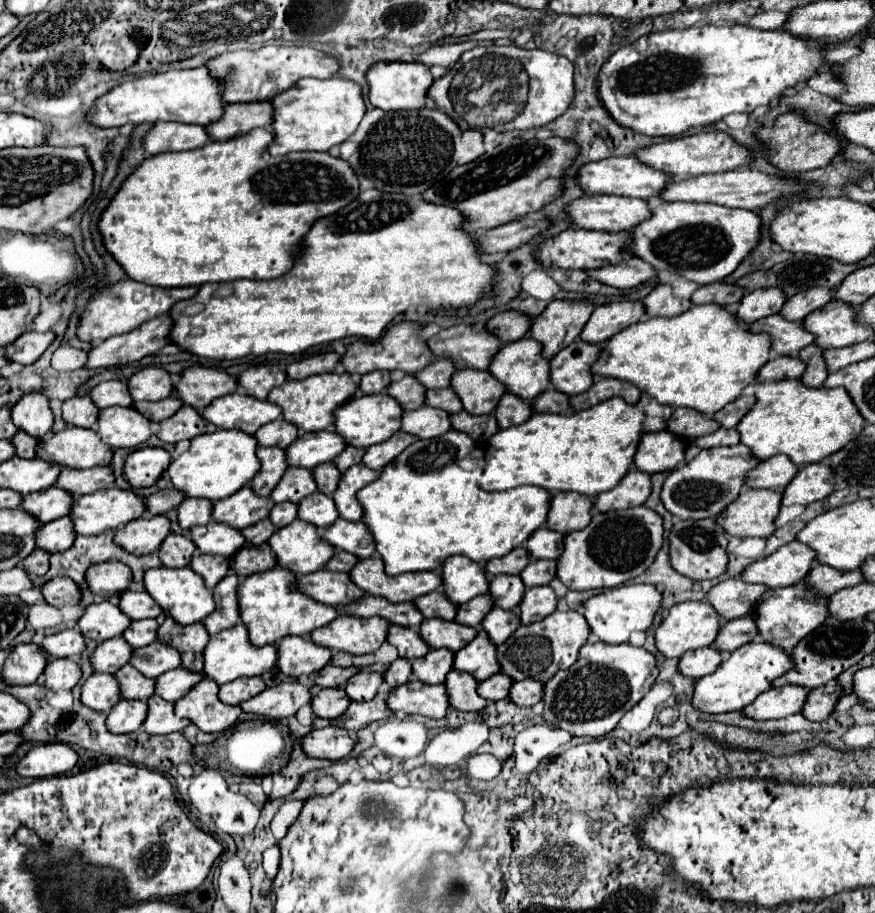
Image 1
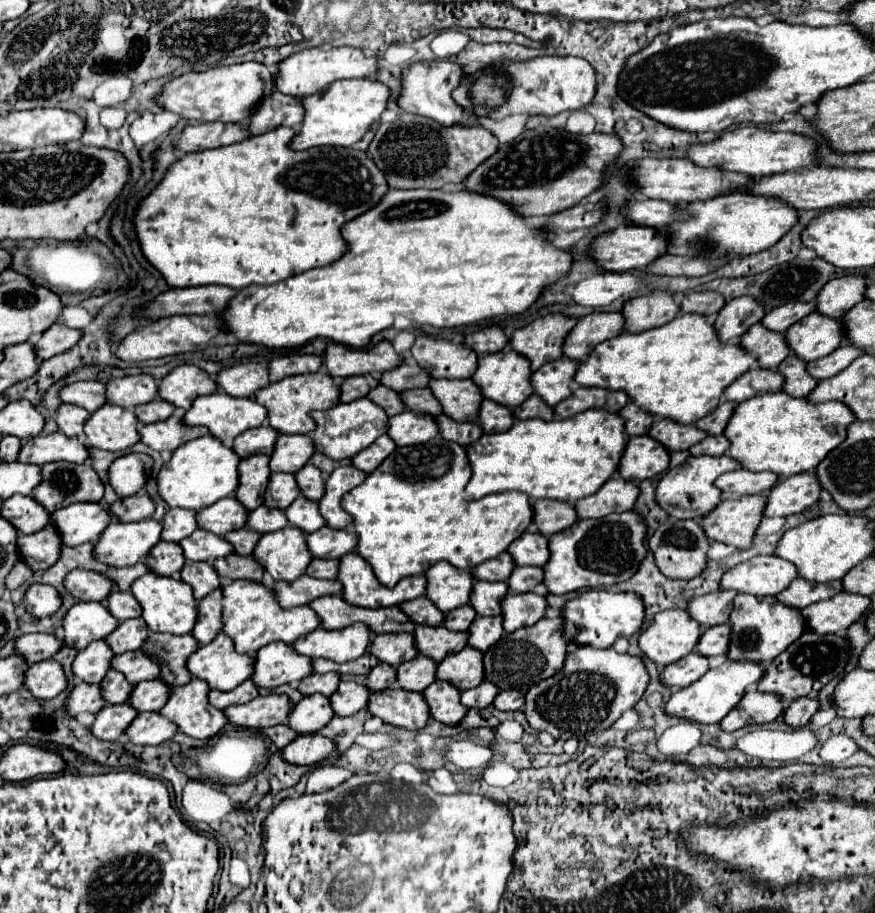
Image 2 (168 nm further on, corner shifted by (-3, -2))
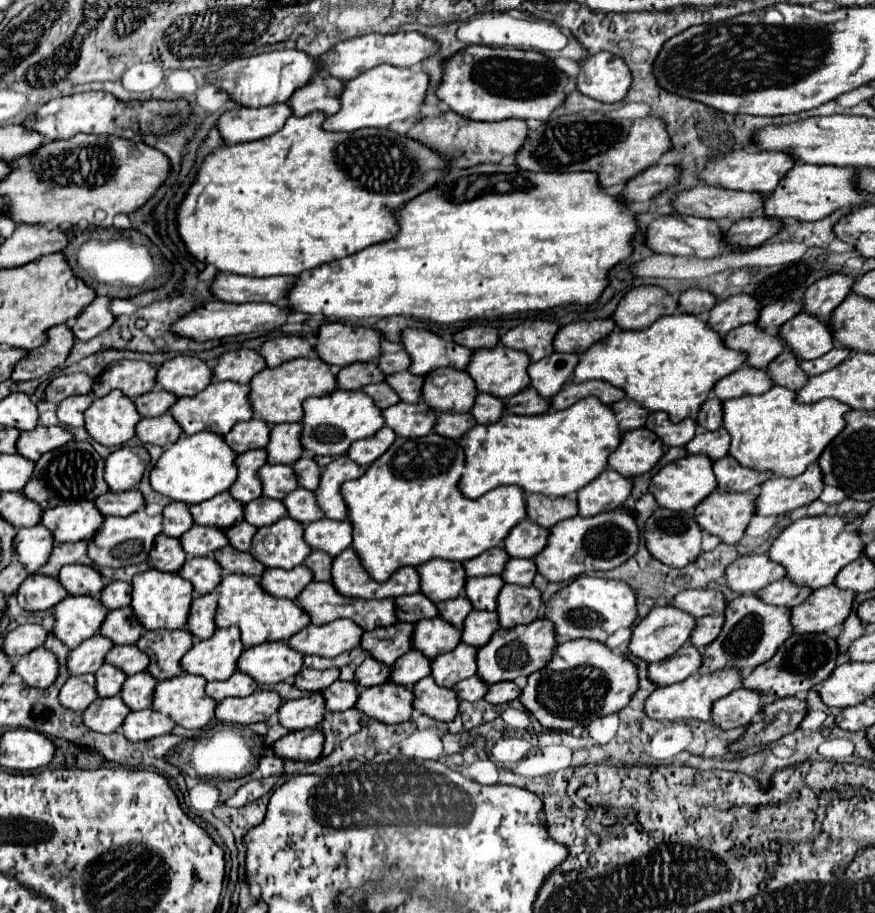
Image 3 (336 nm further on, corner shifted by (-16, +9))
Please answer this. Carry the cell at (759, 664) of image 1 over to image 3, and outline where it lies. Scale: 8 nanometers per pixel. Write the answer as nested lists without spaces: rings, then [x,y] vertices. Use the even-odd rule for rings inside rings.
[[[700,668],[692,676],[688,676],[680,684],[662,686],[650,694],[646,700],[646,714],[658,722],[678,722],[678,720],[712,720],[712,704],[728,692],[734,692],[742,686],[742,672],[736,668],[720,668],[720,672],[708,672],[708,668]]]

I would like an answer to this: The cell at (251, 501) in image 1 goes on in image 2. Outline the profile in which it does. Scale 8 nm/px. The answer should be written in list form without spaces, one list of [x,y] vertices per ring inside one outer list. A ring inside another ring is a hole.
[[[227,497],[227,499],[219,499],[219,503],[213,503],[211,507],[205,507],[203,511],[197,511],[197,525],[199,529],[223,537],[227,531],[245,527],[247,513],[249,511],[239,501]]]

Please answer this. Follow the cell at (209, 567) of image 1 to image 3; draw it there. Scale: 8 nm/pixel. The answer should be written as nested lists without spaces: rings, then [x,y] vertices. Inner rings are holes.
[[[212,556],[188,558],[178,574],[182,574],[186,580],[190,580],[198,594],[214,592],[222,580],[222,568],[220,568],[220,564],[216,564],[212,560]]]

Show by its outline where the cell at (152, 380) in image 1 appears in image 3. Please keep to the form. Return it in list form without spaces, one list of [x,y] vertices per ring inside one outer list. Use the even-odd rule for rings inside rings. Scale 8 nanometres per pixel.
[[[122,360],[110,366],[94,384],[92,396],[102,398],[112,390],[122,390],[126,396],[136,398],[152,392],[156,386],[156,368],[148,362]]]

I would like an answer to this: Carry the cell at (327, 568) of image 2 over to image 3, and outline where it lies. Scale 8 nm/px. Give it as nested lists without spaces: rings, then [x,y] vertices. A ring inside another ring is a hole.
[[[314,550],[312,556],[306,558],[306,566],[312,568],[314,572],[314,580],[332,580],[332,562],[334,558],[330,558],[324,552]]]

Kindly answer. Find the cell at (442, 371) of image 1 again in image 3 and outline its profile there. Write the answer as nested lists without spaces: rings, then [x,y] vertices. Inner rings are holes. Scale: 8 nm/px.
[[[396,352],[396,354],[382,354],[378,358],[378,366],[384,374],[396,374],[408,370],[408,354]]]

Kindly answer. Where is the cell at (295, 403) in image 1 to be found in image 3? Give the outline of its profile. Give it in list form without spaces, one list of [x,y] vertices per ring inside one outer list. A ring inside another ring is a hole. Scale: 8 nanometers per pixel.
[[[318,356],[312,358],[296,358],[290,360],[278,368],[266,368],[258,372],[252,382],[250,382],[250,400],[252,408],[258,412],[258,416],[272,424],[280,422],[300,422],[304,418],[304,408],[302,402],[310,396],[326,396],[338,388],[336,384],[336,374],[330,364],[320,360]]]

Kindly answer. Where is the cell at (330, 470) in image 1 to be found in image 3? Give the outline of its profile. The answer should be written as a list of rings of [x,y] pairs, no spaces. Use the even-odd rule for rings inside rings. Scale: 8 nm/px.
[[[300,458],[294,462],[294,472],[298,476],[298,484],[308,490],[316,490],[316,484],[320,484],[320,466],[312,458]]]

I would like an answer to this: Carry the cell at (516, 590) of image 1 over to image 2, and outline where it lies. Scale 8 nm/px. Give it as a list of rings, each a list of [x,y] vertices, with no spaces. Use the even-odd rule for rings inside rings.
[[[475,581],[469,605],[477,611],[477,615],[499,615],[499,603],[503,595],[507,595],[505,583]]]

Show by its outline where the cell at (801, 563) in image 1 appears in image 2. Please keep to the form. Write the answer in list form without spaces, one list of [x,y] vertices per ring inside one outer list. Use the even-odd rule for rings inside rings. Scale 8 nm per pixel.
[[[775,555],[767,557],[753,557],[733,569],[729,569],[723,579],[723,589],[733,589],[737,593],[749,593],[749,595],[777,595],[795,579],[795,569],[791,569],[791,563],[785,559],[779,559]]]

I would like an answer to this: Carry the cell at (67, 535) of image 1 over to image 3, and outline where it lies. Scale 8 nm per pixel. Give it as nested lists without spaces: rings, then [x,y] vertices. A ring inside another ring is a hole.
[[[44,524],[32,526],[32,528],[20,528],[14,538],[16,558],[26,566],[28,574],[34,574],[38,568],[48,562],[48,556],[52,554],[54,542],[52,534],[44,530]]]

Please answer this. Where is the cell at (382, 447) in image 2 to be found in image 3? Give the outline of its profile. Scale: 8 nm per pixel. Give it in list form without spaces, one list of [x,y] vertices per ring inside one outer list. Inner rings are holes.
[[[384,426],[382,430],[378,430],[374,436],[364,438],[364,440],[356,440],[350,450],[348,456],[358,462],[360,466],[370,466],[374,460],[378,460],[396,440],[396,434],[392,432],[392,428]]]

